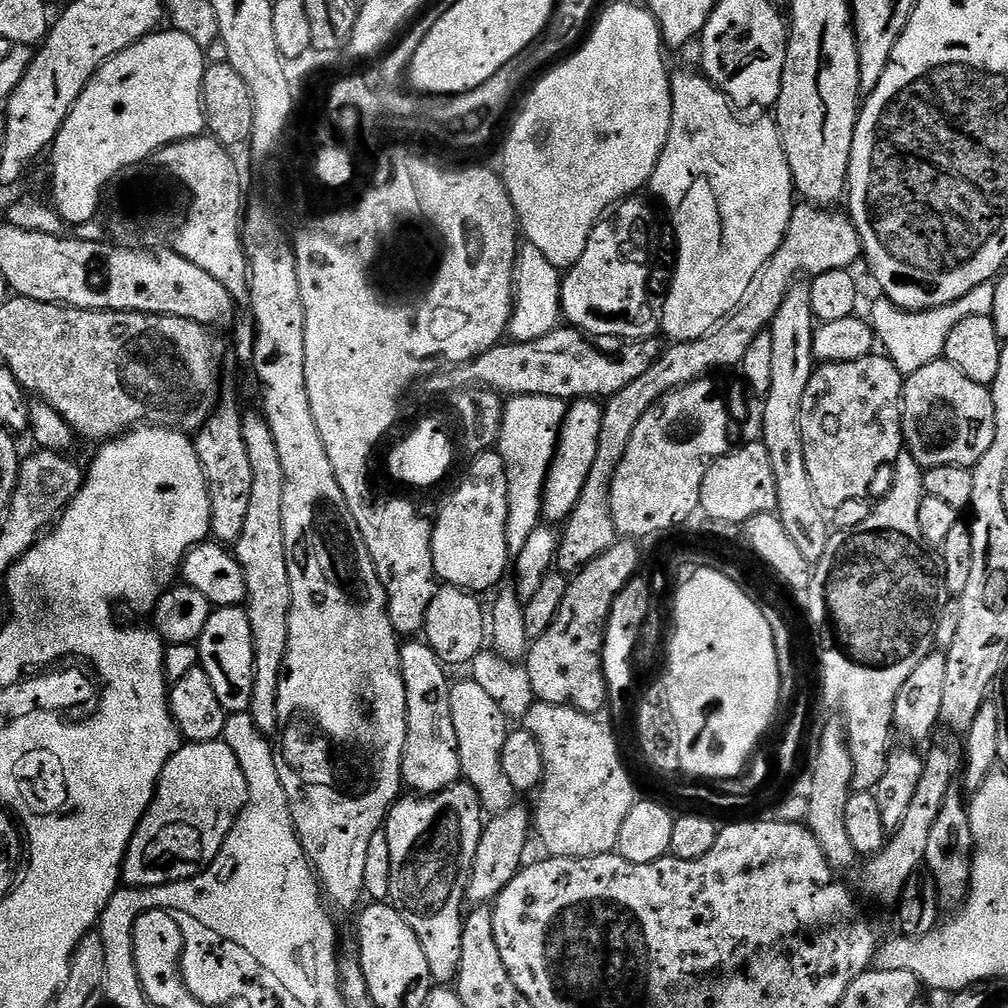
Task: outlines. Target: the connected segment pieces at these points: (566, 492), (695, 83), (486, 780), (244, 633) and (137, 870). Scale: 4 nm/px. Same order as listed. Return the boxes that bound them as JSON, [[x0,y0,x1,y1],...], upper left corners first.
[[542,398,604,521],[650,70,794,344],[450,678,514,813],[199,606,254,713],[122,739,248,888]]

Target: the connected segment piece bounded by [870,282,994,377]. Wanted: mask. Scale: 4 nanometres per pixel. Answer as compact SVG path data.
M994 283L974 286L970 294L946 306L925 312L907 312L905 308L899 308L887 298L879 299L872 304L872 331L876 334L879 347L892 359L894 366L898 366L898 370L904 373L905 377L909 377L922 370L922 366L943 357L946 338L950 338L950 330L954 330L954 326L958 326L962 318L991 316L994 310Z

